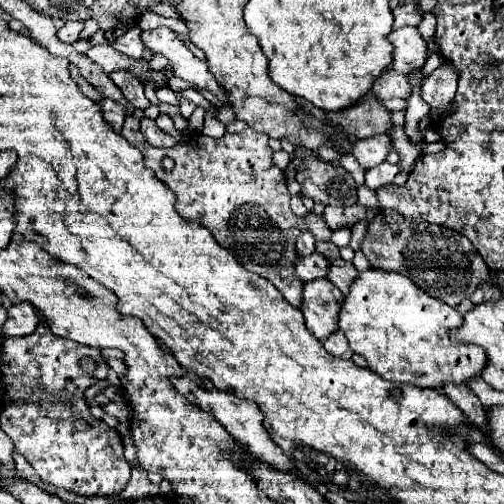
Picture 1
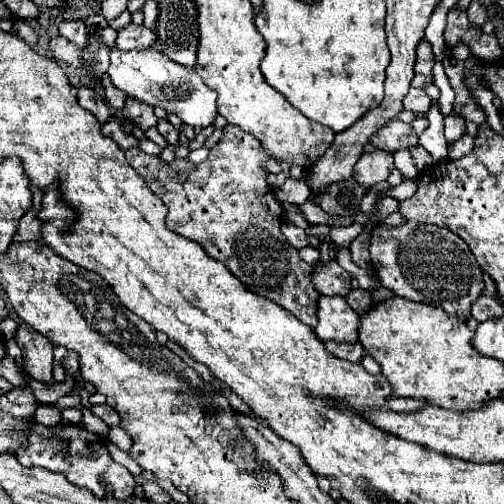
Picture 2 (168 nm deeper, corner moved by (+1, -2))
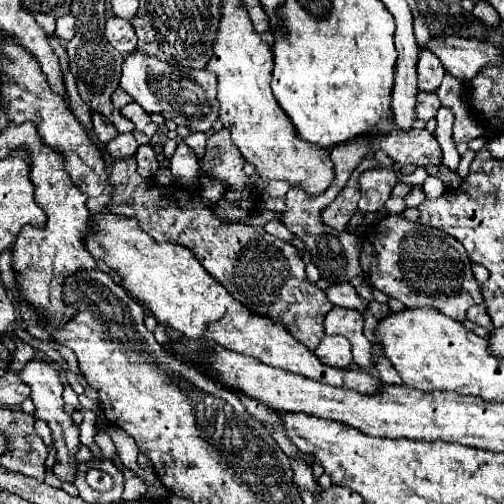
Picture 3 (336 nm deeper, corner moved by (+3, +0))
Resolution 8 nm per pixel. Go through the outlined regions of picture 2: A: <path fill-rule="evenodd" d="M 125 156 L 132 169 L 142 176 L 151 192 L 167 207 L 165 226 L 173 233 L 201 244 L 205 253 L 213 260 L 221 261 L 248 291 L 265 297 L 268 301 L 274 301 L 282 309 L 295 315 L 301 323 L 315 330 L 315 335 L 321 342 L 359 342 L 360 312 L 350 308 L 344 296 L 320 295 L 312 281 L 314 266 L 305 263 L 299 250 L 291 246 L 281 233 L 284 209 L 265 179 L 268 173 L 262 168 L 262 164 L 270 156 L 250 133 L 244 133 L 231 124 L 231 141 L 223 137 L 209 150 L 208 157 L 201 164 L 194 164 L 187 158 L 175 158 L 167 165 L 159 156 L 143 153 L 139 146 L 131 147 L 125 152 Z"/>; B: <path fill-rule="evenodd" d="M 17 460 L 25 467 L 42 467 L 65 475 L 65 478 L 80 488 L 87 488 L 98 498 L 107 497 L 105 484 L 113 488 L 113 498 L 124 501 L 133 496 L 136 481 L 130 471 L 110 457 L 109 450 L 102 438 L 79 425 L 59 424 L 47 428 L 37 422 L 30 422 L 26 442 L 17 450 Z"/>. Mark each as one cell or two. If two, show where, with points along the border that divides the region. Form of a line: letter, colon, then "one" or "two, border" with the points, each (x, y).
A: two, border (320, 295), (317, 298), (317, 321), (314, 329)
B: one

